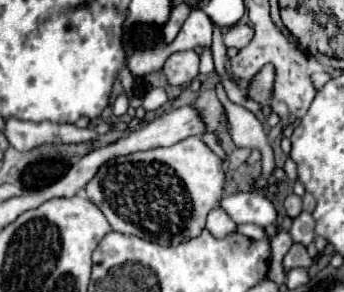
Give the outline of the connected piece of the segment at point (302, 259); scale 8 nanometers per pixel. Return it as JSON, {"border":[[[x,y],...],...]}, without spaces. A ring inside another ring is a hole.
{"border":[[[292,244],[290,252],[284,256],[284,270],[292,270],[296,266],[302,266],[302,268],[308,268],[312,264],[312,260],[308,258],[306,254],[306,248],[302,244]]]}

